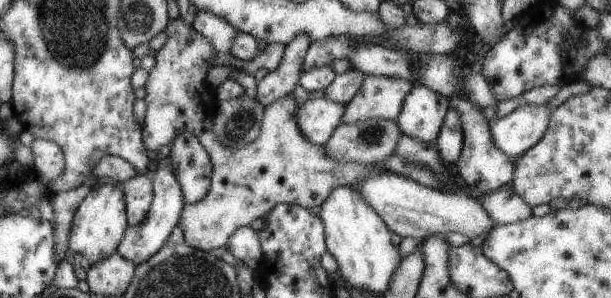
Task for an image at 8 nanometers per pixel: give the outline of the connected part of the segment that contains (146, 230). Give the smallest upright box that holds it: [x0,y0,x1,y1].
[116,158,184,266]

